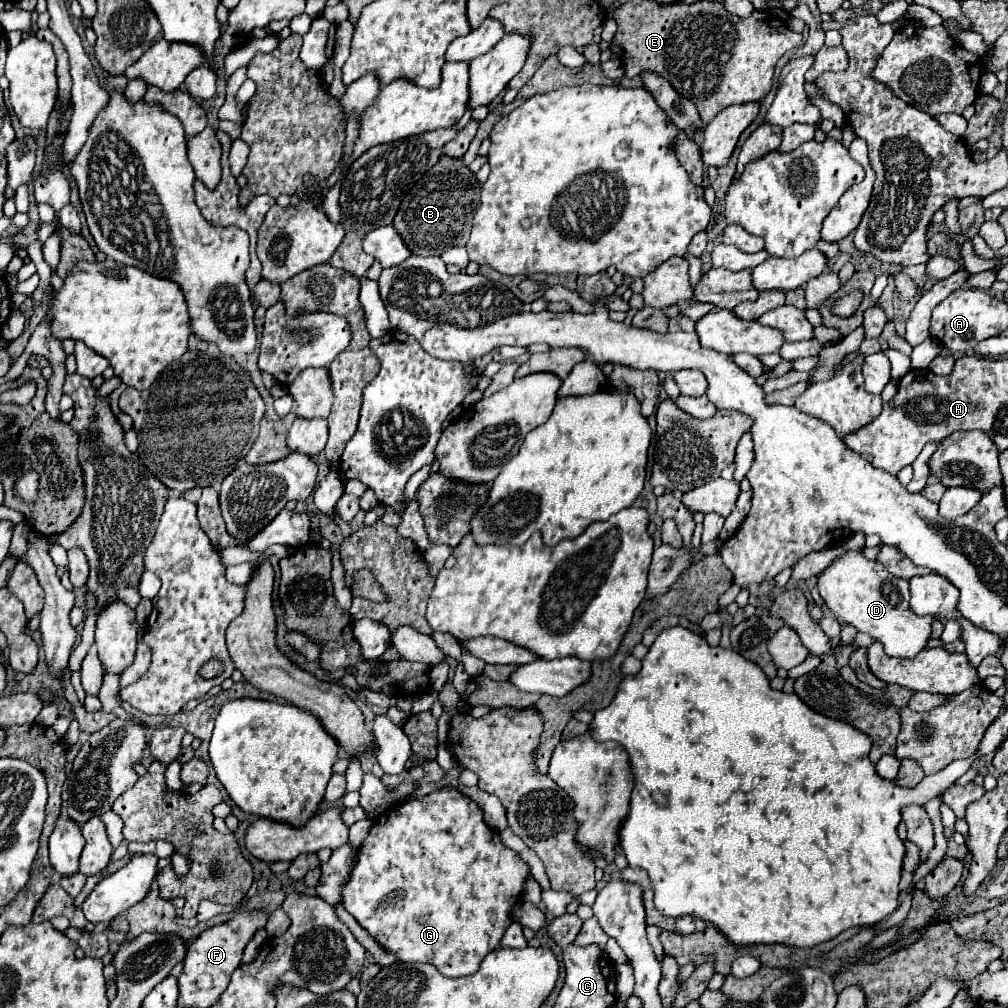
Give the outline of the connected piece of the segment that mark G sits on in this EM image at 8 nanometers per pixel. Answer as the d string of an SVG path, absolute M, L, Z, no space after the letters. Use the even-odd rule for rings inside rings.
M443 788L443 790L435 790L427 796L407 798L405 804L399 804L399 806L395 806L395 808L391 808L391 810L387 810L375 818L375 824L369 830L369 836L363 840L363 844L359 848L357 862L355 862L355 868L349 876L349 882L343 888L343 906L385 950L393 952L399 960L403 960L403 962L429 962L443 976L455 978L455 976L475 974L481 960L489 952L499 948L499 942L501 942L507 926L511 924L511 908L517 904L527 878L529 878L529 866L519 858L517 852L505 848L499 834L483 822L483 810L473 800L459 794L457 790Z

